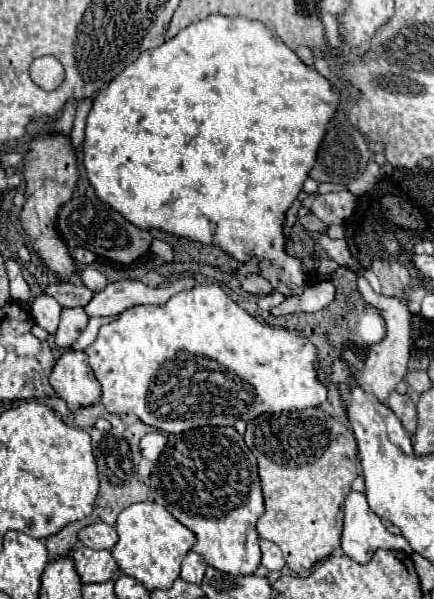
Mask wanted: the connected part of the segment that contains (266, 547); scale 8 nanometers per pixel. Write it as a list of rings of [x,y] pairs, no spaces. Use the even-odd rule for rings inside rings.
[[[260,540],[260,548],[262,548],[262,566],[266,566],[268,570],[282,570],[286,566],[282,550],[276,544]]]

